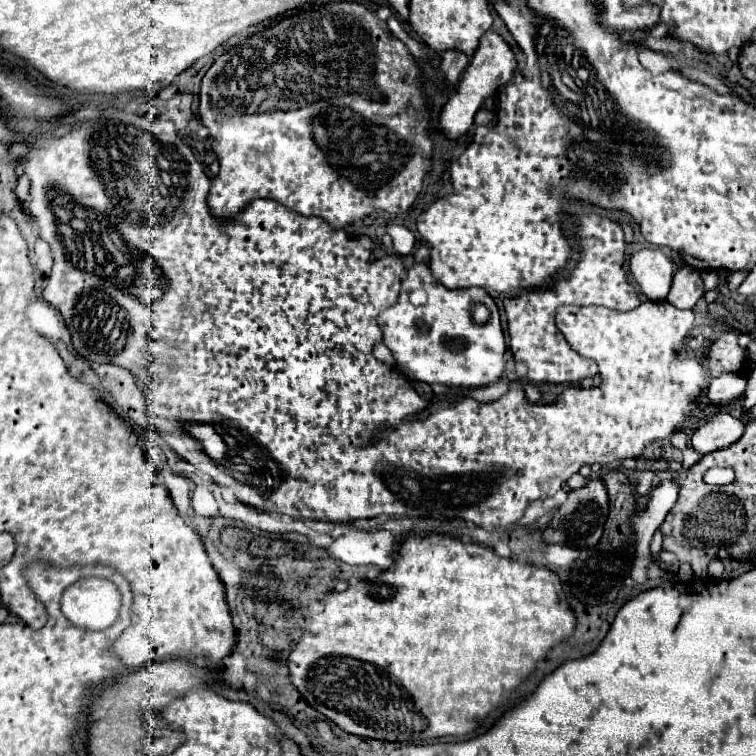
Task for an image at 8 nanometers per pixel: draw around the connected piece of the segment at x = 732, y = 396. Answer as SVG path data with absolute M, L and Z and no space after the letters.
M727 372L711 380L703 400L713 404L727 404L743 396L747 386L747 376L743 372Z

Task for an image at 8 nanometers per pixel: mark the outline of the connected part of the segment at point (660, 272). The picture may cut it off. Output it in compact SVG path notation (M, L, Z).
M637 250L629 258L629 272L647 300L665 300L669 294L675 260L663 250Z

